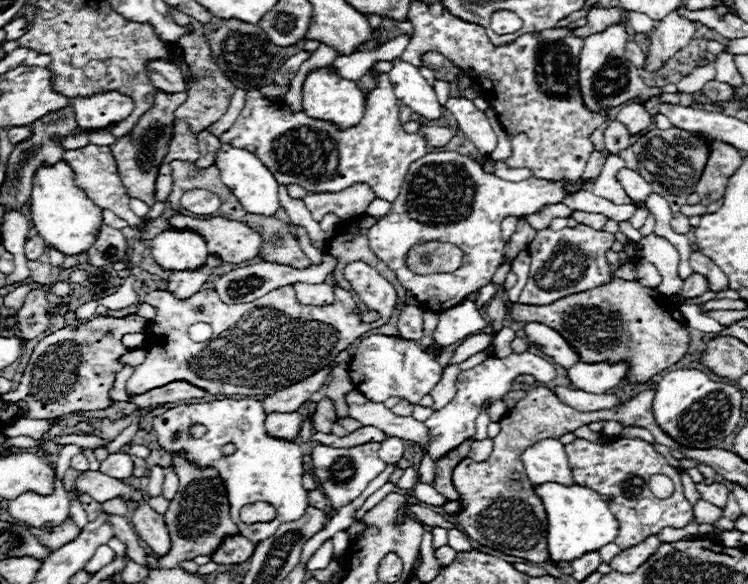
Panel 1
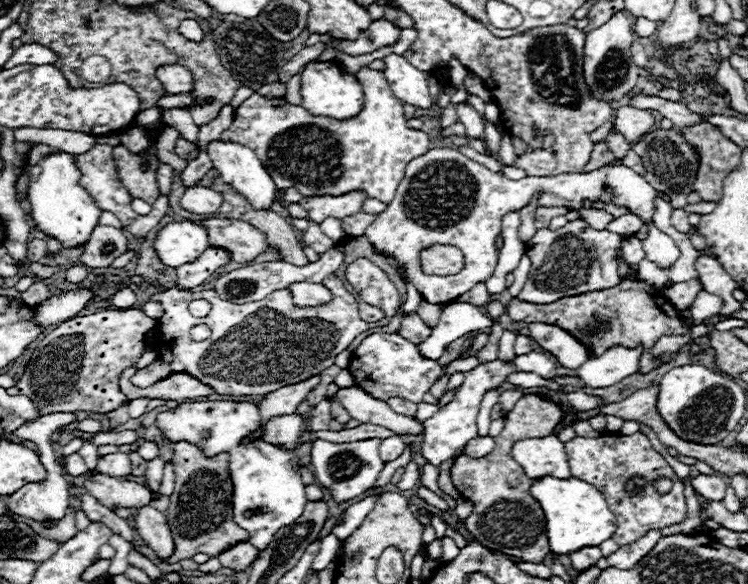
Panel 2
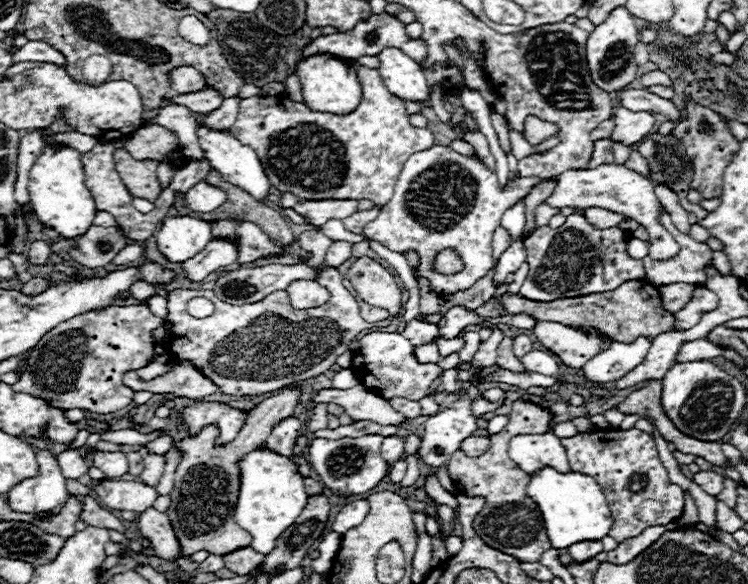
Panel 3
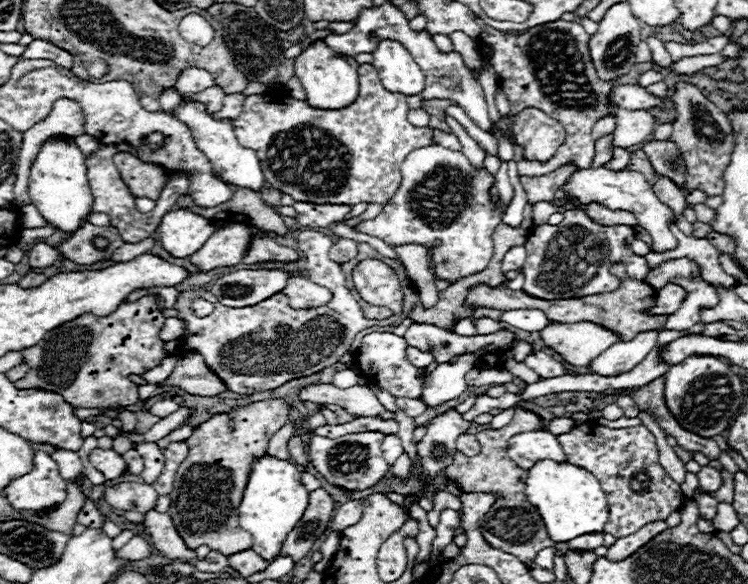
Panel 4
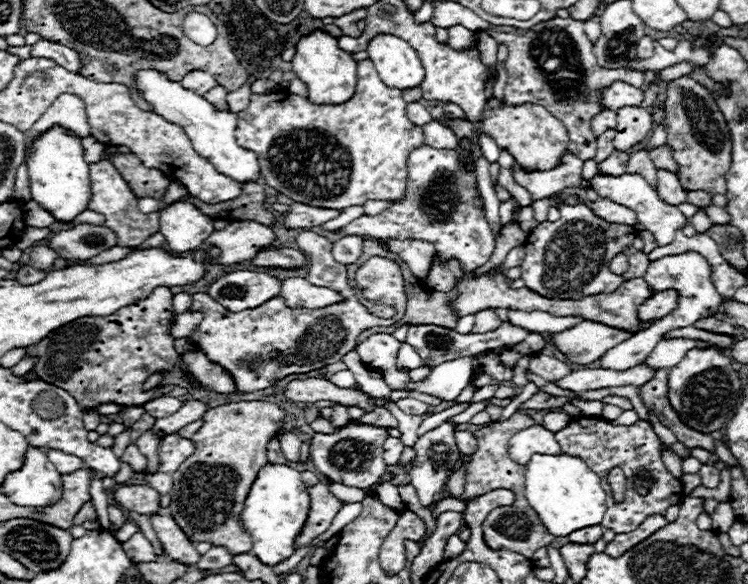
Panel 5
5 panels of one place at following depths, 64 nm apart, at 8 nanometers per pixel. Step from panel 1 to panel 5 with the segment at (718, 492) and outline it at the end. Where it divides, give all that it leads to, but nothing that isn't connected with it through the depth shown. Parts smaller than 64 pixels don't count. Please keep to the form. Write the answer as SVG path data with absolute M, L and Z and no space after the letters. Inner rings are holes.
M702 464L702 468L700 468L698 474L702 478L702 486L706 486L706 488L716 488L718 482L720 482L720 470L716 466Z

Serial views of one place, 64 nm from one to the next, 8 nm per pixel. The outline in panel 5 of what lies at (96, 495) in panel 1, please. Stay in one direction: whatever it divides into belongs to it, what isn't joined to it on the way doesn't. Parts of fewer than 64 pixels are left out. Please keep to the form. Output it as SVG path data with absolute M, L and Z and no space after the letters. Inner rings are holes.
M148 484L120 486L118 490L112 492L112 500L122 510L132 510L138 514L148 514L148 516L152 512L160 512L160 494Z

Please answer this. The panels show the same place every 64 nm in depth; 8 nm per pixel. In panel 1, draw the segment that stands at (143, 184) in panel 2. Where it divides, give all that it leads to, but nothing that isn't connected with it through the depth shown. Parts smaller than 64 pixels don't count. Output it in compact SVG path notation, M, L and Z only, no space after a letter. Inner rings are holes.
M156 92L154 96L154 104L148 112L144 112L140 116L140 120L136 122L136 126L122 138L118 138L110 148L114 154L114 160L118 164L118 174L122 178L122 184L128 190L128 196L132 198L140 198L142 202L146 202L148 206L154 204L154 186L156 186L156 176L158 176L158 168L168 152L168 146L172 142L172 114L174 110L186 100L186 92Z

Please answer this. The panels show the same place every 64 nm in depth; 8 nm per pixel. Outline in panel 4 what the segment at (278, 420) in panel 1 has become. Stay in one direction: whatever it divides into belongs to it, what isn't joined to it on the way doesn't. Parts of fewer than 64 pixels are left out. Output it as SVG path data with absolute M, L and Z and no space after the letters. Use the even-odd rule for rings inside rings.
M286 422L278 432L272 434L270 444L268 444L268 454L280 456L280 460L290 460L288 442L290 442L292 436L296 436L296 424L294 422Z

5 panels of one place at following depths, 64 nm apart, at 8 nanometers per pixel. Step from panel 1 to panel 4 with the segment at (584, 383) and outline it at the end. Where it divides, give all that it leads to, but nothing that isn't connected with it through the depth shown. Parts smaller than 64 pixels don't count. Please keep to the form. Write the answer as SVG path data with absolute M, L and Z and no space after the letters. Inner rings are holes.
M642 332L630 342L616 342L604 354L596 356L588 366L592 374L616 376L632 370L656 346L658 332Z

